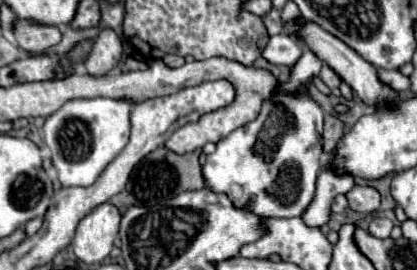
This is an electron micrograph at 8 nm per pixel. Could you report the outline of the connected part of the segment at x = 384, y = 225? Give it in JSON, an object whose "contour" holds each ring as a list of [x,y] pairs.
{"contour":[[[374,217],[368,229],[370,229],[370,233],[372,233],[374,237],[378,237],[378,239],[386,239],[386,237],[390,237],[392,227],[394,227],[394,225],[392,225],[390,219],[386,219],[386,217]]]}

